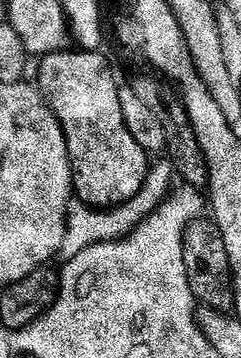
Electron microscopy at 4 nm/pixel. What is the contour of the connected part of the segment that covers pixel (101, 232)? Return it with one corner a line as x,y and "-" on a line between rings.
161,159
161,162
155,162
148,168
145,181
137,196
117,207
108,209
91,208
85,203
73,201
67,209
66,233
62,239
61,249
56,258
60,264
67,263
77,253
81,253
85,248
92,247
95,244
111,243
113,240
123,239
138,224
143,223
145,217
151,216
153,212
163,203
170,194
175,181
174,167
170,160

